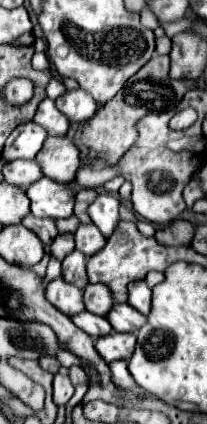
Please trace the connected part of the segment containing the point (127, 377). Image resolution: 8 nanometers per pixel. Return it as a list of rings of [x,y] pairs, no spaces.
[[[114,361],[110,363],[110,371],[112,371],[112,381],[114,385],[122,387],[122,389],[130,389],[134,393],[146,393],[144,389],[140,389],[134,381],[132,381],[132,375],[128,373],[128,367],[126,367],[126,361]]]

